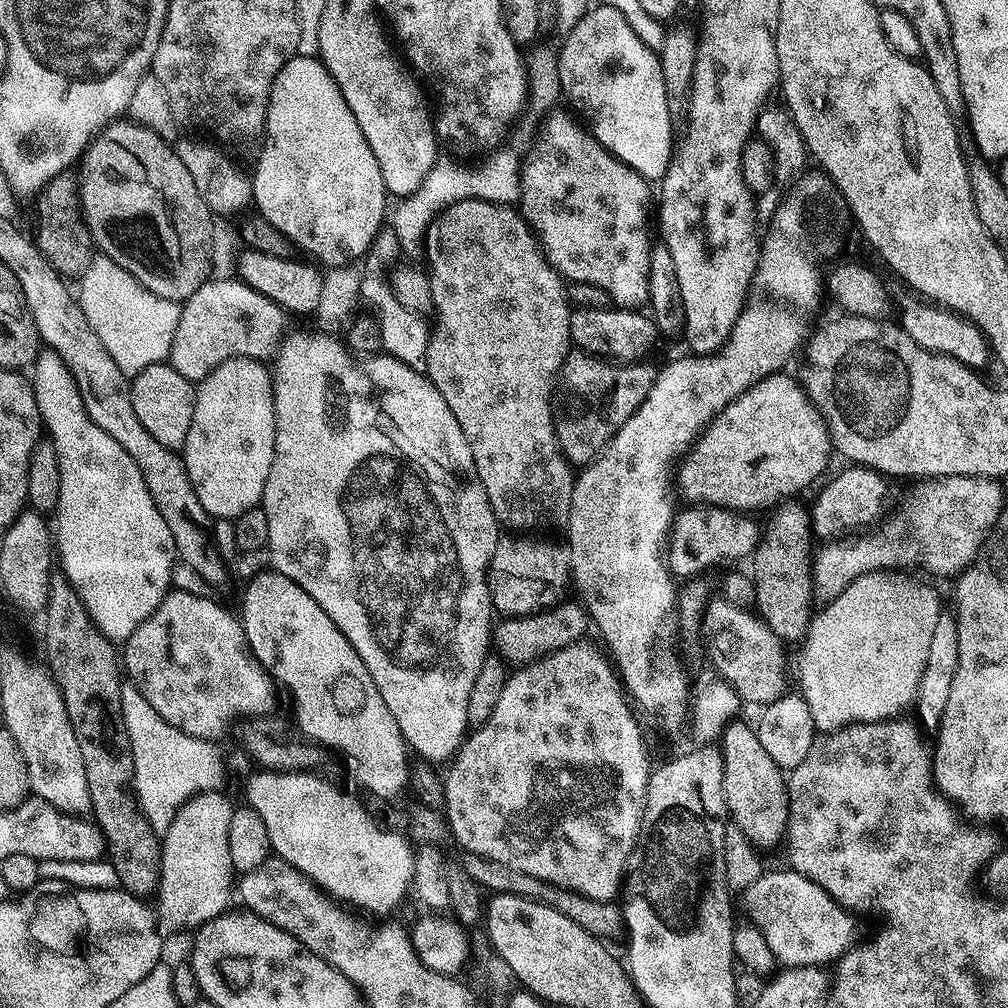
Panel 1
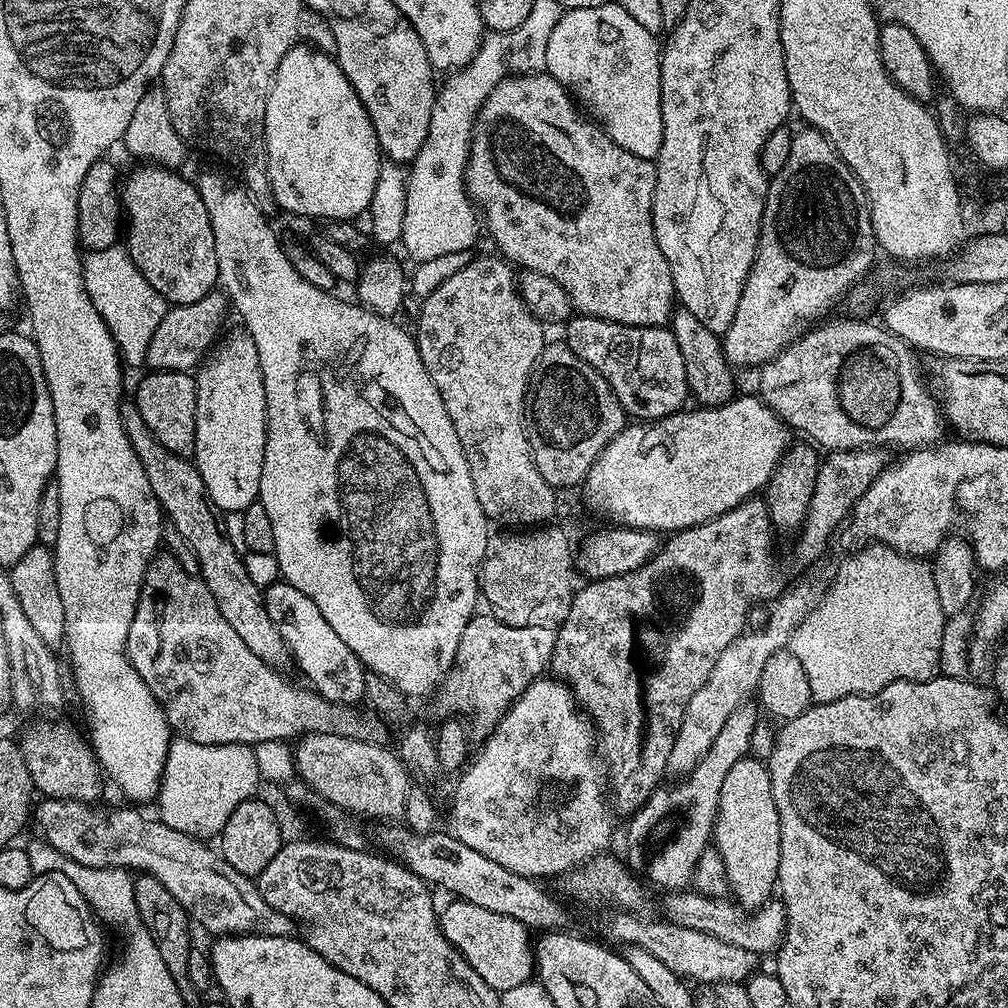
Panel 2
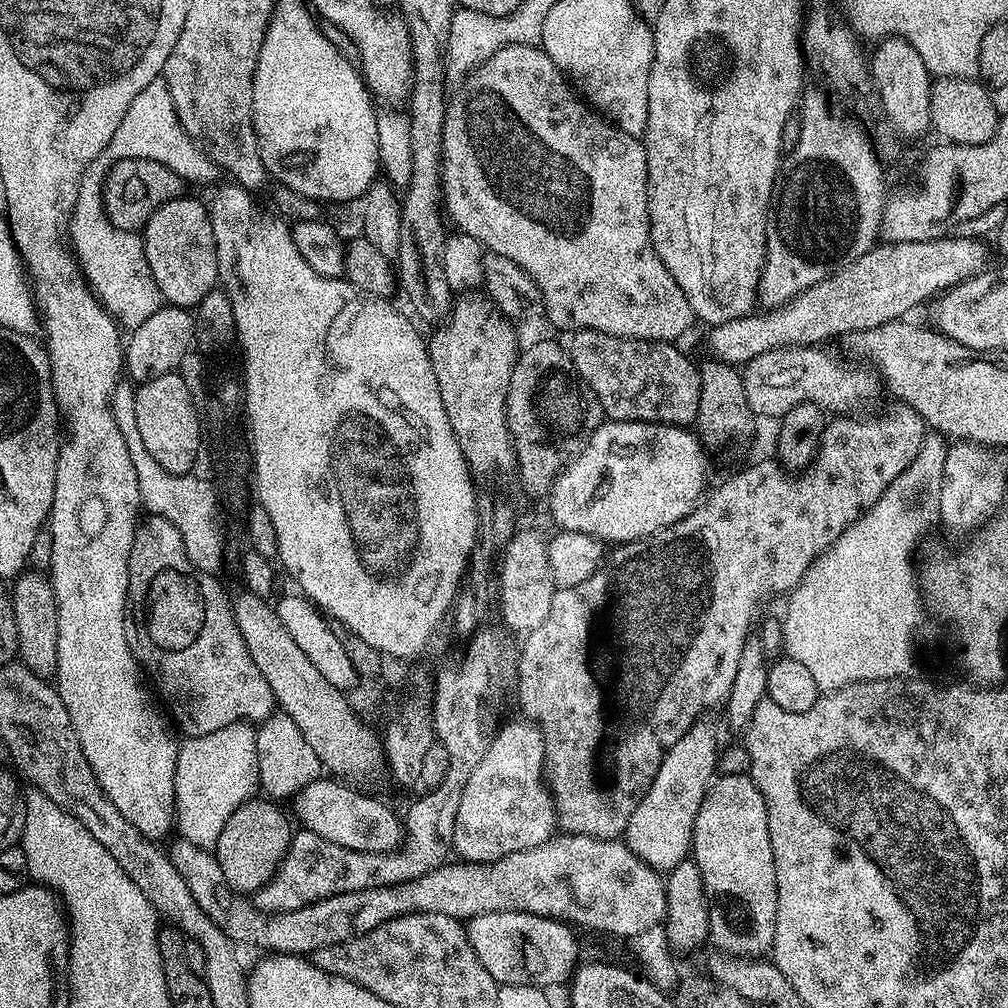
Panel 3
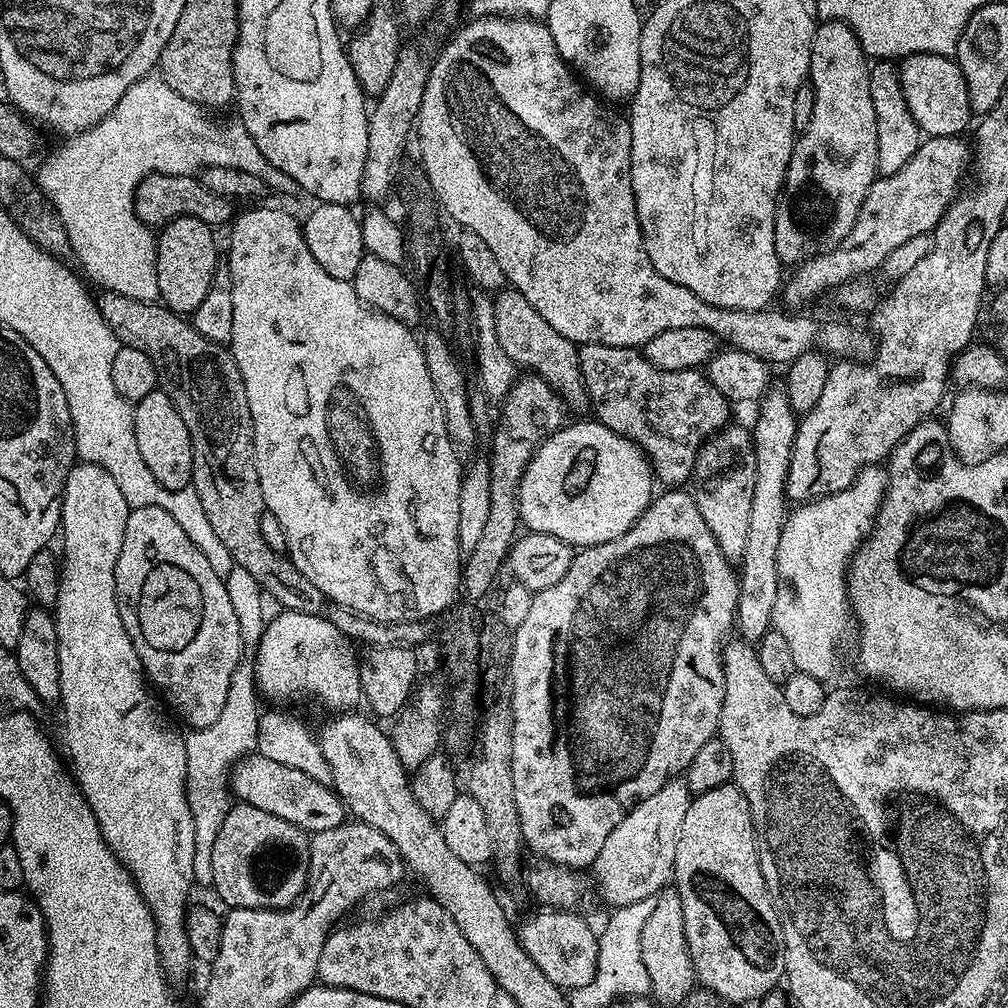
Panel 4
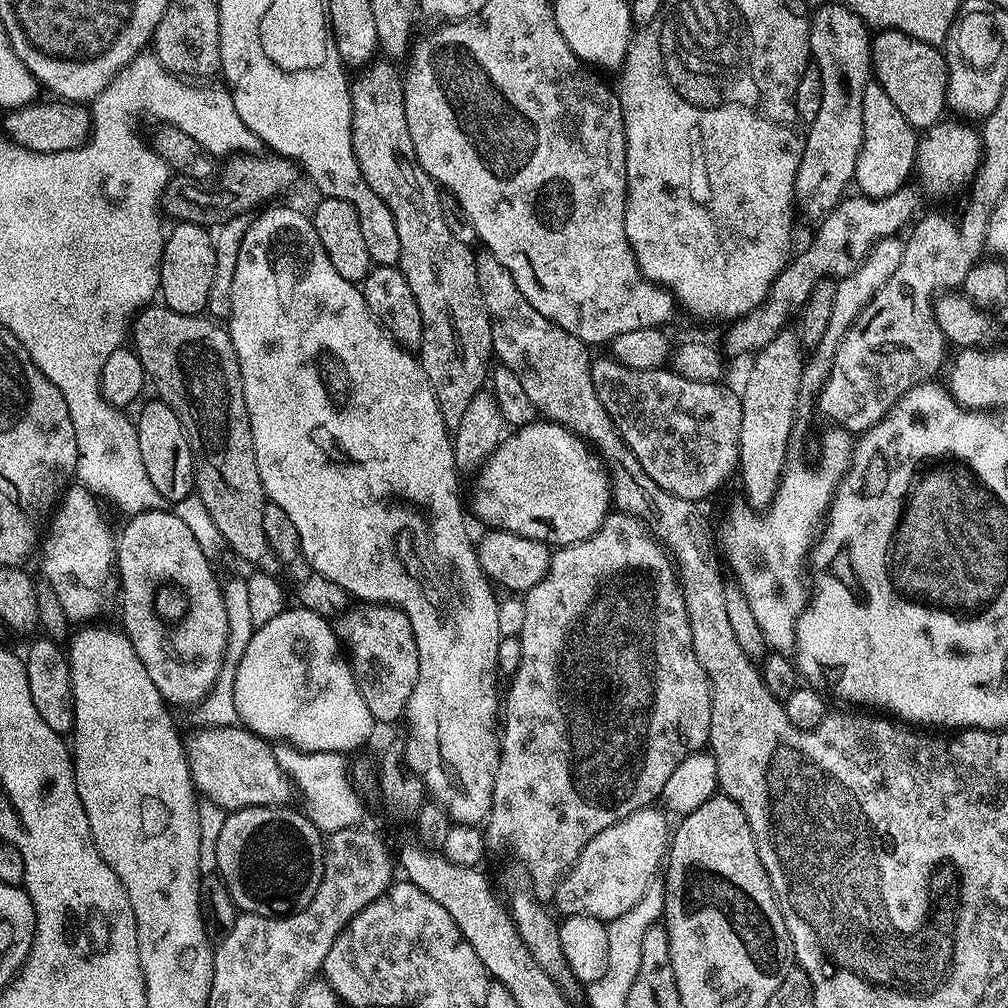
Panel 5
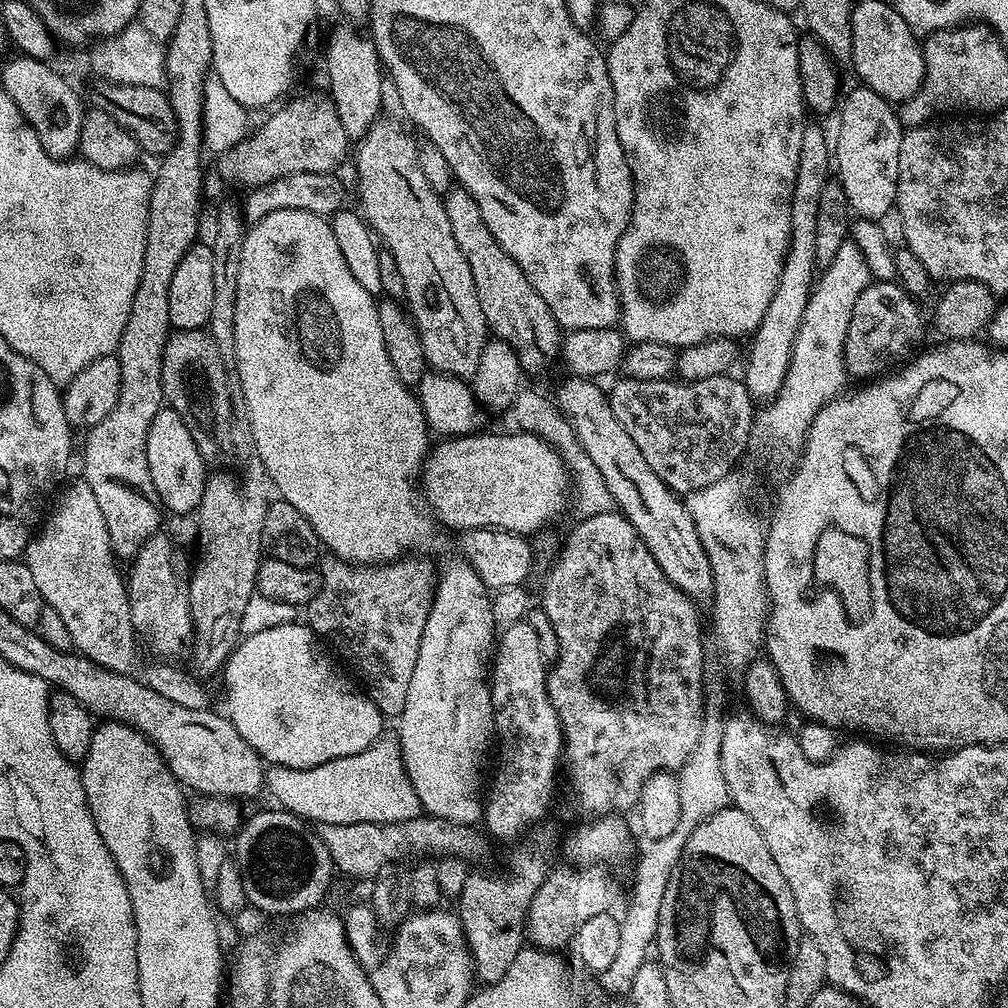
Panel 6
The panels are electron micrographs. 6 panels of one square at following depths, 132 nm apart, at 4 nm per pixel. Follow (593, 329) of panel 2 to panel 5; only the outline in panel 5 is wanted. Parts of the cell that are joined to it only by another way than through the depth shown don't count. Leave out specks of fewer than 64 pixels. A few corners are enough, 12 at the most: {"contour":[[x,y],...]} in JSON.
{"contour":[[592,361],[598,402],[642,470],[704,502],[737,471],[723,383]]}

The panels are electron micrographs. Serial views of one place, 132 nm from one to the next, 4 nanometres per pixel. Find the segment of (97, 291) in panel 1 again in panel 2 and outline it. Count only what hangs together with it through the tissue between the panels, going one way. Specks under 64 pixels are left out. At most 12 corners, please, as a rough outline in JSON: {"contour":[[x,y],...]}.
{"contour":[[127,247],[89,251],[84,287],[108,288],[106,319],[146,346],[166,302]]}

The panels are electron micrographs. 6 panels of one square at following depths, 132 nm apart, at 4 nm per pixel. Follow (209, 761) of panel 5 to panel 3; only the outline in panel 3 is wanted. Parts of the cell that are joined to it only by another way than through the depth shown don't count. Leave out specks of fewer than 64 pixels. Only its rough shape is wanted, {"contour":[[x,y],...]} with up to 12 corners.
{"contour":[[321,778],[291,801],[307,831],[355,852],[394,852],[388,804]]}

